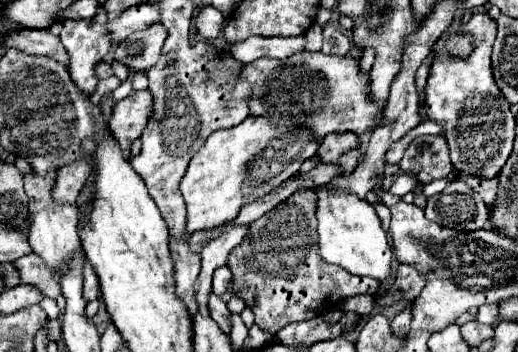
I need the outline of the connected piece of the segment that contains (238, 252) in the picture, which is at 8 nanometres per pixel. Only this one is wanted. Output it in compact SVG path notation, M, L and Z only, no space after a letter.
M299 189L295 191L287 201L279 203L275 209L265 213L261 219L251 223L249 235L241 245L237 245L231 255L227 267L233 273L233 293L239 295L247 307L255 313L255 323L269 331L271 335L277 335L285 325L293 321L305 321L323 315L325 311L333 309L337 301L343 297L369 293L373 295L379 289L379 281L373 281L369 277L357 277L347 273L341 267L325 263L317 255L317 191L315 189Z

